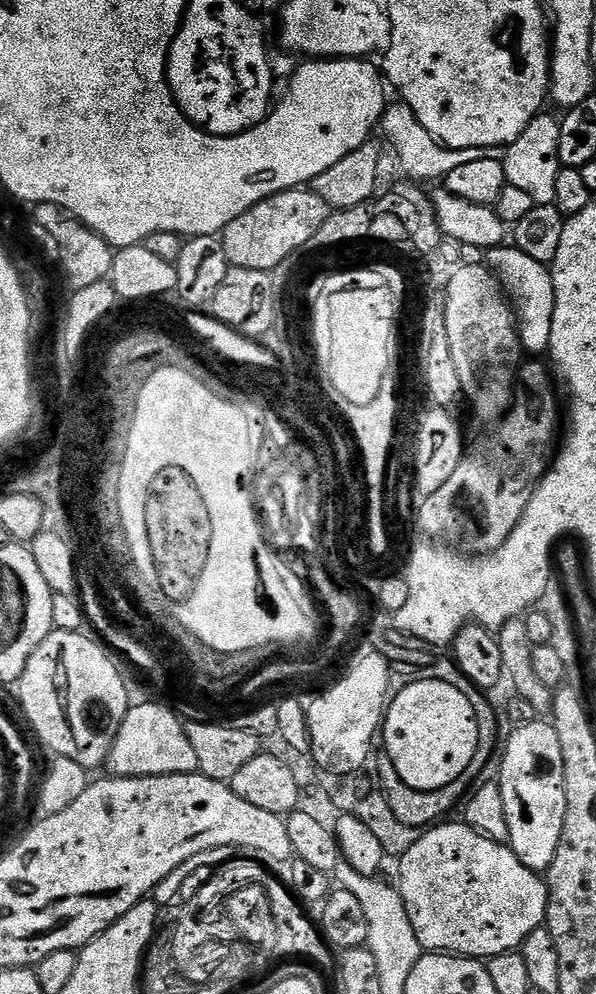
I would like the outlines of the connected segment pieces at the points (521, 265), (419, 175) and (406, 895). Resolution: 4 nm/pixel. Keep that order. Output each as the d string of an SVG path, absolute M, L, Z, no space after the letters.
M501 246L487 249L487 267L491 269L504 295L508 297L516 317L516 330L520 333L520 346L525 353L540 358L550 346L550 326L554 322L554 282L549 265L534 262L515 246Z
M395 102L396 104L389 103L387 107L384 109L384 113L382 114L382 118L380 119L378 128L379 131L382 133L384 131L383 139L386 141L388 139L388 144L390 147L396 151L396 160L400 163L400 168L402 171L405 172L406 175L409 176L412 180L440 180L443 181L447 176L450 174L450 170L458 170L458 166L466 166L466 162L478 162L479 160L483 160L485 158L494 158L495 160L503 160L505 149L504 148L447 148L445 144L440 143L440 141L433 138L430 134L430 130L426 130L426 126L422 126L422 122L418 122L418 118L414 114L414 110L410 110L410 106L403 102Z
M441 822L425 831L420 840L404 856L399 857L400 881L398 887L400 896L406 902L406 910L410 914L410 922L414 925L414 934L418 934L418 942L421 949L428 954L451 954L454 956L466 956L469 958L491 958L501 956L507 952L515 952L524 943L524 939L534 930L538 930L545 923L548 915L548 886L547 883L537 873L522 863L521 860L512 853L508 844L499 844L494 842L489 836L482 836L475 832L471 826L463 822L457 824L448 824Z

